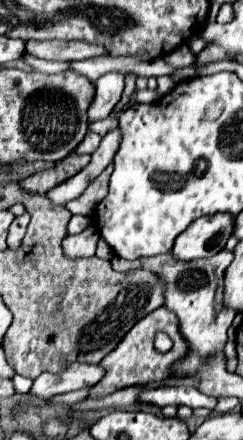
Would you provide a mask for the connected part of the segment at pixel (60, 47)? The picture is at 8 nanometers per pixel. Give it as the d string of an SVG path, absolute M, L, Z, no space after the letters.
M28 40L26 42L26 54L32 54L42 60L86 60L94 56L106 56L108 50L100 44L88 44L88 42L66 42L66 40Z

